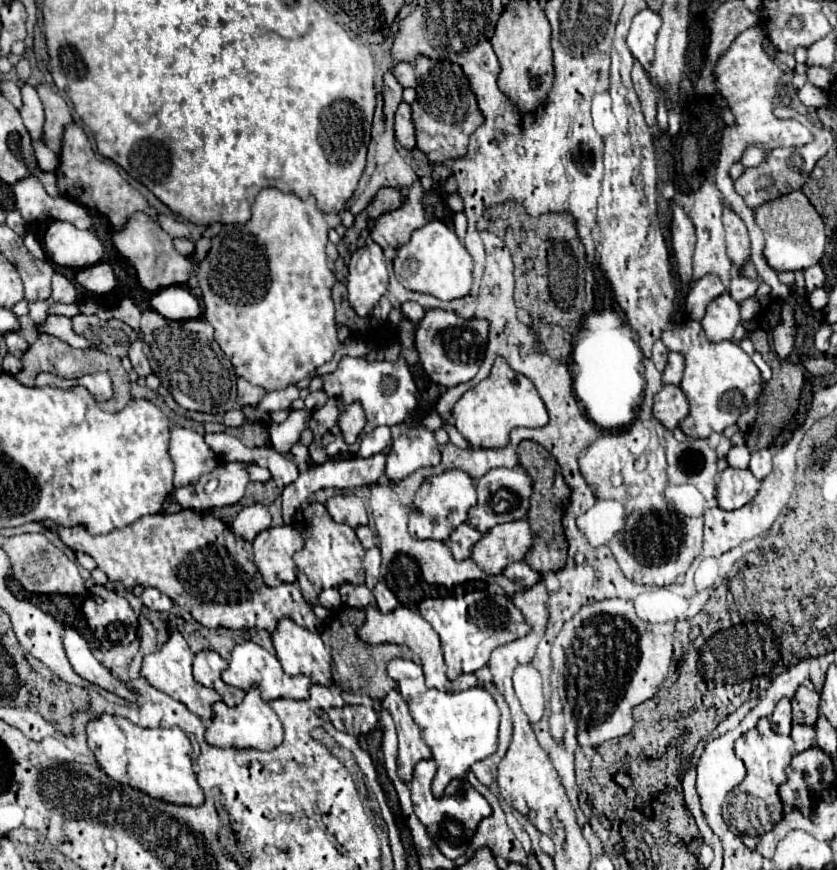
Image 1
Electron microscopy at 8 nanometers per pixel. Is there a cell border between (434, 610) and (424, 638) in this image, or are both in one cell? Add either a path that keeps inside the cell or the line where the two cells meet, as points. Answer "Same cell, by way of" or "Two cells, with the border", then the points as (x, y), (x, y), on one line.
Two cells, with the border (422, 616), (432, 625), (435, 633), (438, 633), (443, 657), (447, 664), (446, 676), (453, 681)

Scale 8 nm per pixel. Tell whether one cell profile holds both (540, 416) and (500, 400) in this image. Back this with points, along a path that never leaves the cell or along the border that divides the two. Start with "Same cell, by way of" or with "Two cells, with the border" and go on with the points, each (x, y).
Same cell, by way of (520, 402)

